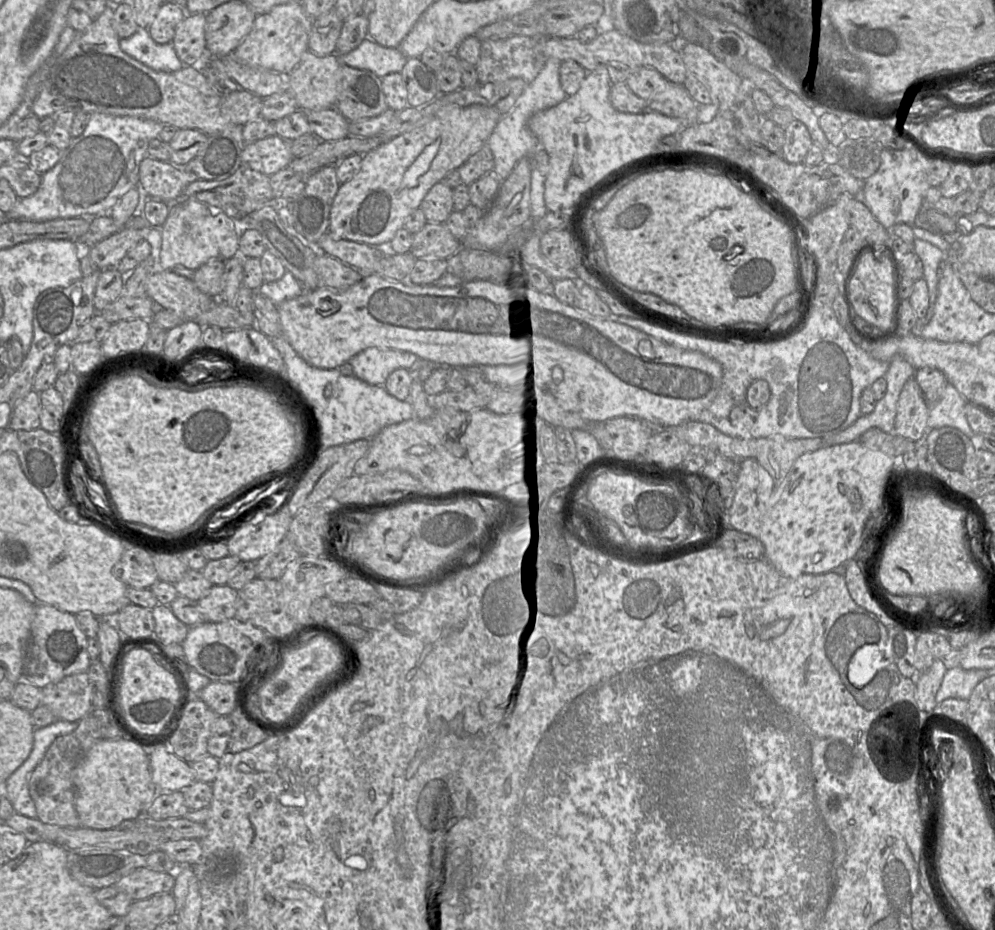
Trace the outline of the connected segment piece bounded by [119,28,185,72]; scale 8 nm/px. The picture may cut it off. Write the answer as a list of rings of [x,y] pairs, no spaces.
[[[139,28],[129,38],[120,39],[119,44],[126,54],[154,70],[172,72],[185,66],[172,43],[156,43],[145,28]]]

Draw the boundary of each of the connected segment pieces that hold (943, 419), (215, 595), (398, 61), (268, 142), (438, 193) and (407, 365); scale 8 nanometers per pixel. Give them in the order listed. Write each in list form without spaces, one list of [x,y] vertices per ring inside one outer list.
[[[947,381],[942,397],[930,408],[928,429],[953,427],[974,439],[976,434],[970,428],[965,415],[966,404],[966,399]]]
[[[213,585],[198,604],[205,621],[223,622],[236,615],[238,591],[228,585]]]
[[[368,36],[355,49],[338,58],[343,65],[368,70],[379,78],[400,73],[407,61],[398,47],[382,46]]]
[[[278,135],[248,143],[243,152],[243,165],[269,176],[287,167],[293,159],[289,141]]]
[[[441,182],[433,185],[419,207],[427,223],[443,224],[453,210],[453,189]]]
[[[376,347],[367,348],[349,360],[353,375],[361,381],[383,386],[388,376],[396,369],[411,370],[420,358],[410,352]]]

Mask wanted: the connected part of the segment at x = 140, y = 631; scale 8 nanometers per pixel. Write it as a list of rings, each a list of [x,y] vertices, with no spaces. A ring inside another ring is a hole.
[[[131,603],[126,604],[116,615],[115,625],[122,636],[142,639],[155,638],[155,622],[152,611]]]

